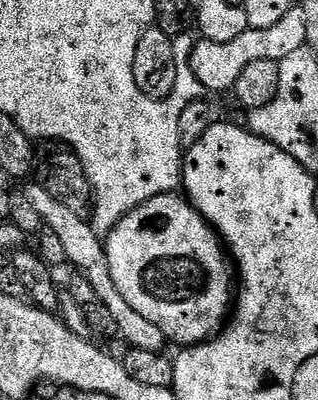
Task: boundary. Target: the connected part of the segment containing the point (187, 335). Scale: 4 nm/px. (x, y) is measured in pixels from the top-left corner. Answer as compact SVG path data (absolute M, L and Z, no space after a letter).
M174 192L161 194L135 205L129 214L117 219L118 224L104 245L110 276L122 300L156 324L167 340L179 342L179 347L185 348L196 346L219 333L227 321L228 306L226 310L225 300L218 298L219 239L201 213L185 197L178 196Z

